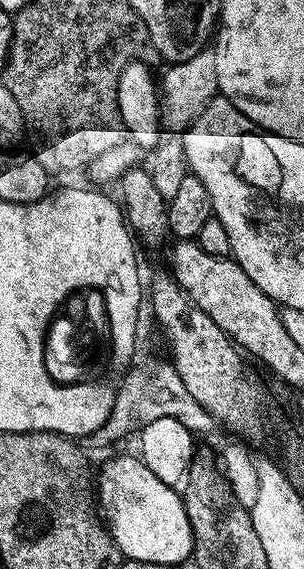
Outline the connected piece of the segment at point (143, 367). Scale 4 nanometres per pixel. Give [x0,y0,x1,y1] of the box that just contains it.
[92,358,216,447]

